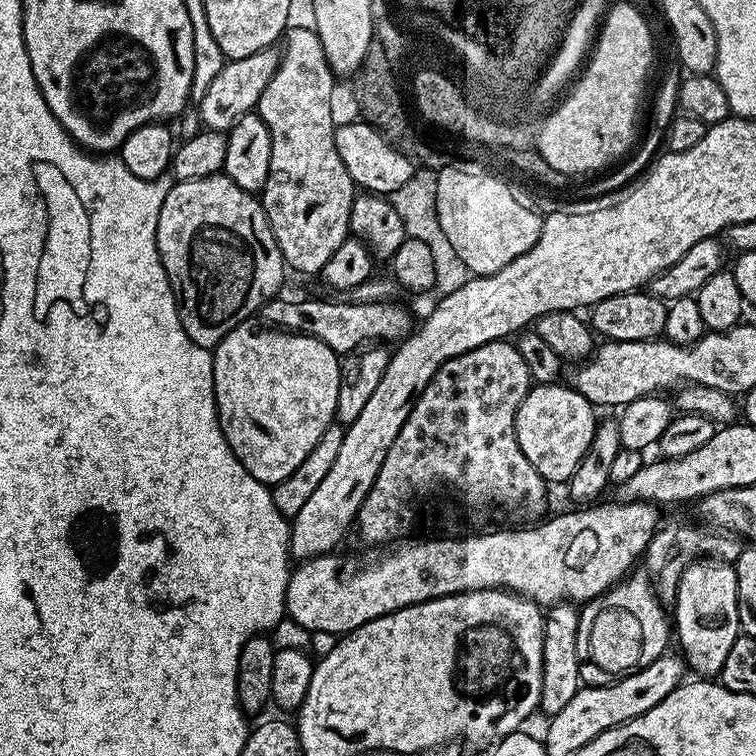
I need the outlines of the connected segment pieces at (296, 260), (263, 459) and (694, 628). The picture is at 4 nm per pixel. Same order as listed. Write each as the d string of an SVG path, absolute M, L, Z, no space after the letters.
M295 26L287 29L286 35L283 37L282 55L280 65L274 74L274 78L270 78L270 82L266 82L266 90L262 90L260 95L260 103L258 105L258 115L266 122L266 126L270 130L270 174L266 178L266 186L263 192L259 193L258 199L264 206L264 213L270 222L270 230L274 234L274 238L278 242L278 250L282 250L284 255L284 263L289 269L301 268L302 271L312 271L312 274L319 273L321 268L326 266L326 262L330 262L330 254L334 254L334 250L338 250L338 246L342 246L344 240L349 239L350 229L350 206L354 195L354 185L350 174L346 170L346 166L342 166L342 158L338 158L338 146L336 145L337 125L332 124L332 80L334 81L334 73L326 62L326 54L322 50L322 42L318 38L315 27L295 28Z
M255 319L244 320L222 342L218 342L212 352L214 366L214 394L216 413L220 419L220 429L238 462L258 478L258 482L275 486L302 462L306 454L318 446L318 438L336 420L338 406L338 386L340 385L341 357L326 342L318 342L313 336L303 336L301 332L281 330L275 326L265 326Z
M701 558L688 565L682 574L680 585L676 588L674 605L674 636L680 639L679 651L682 653L687 667L692 668L697 677L716 678L722 670L722 662L726 662L726 654L730 654L730 646L740 635L740 599L738 598L738 578L736 569L731 563L711 558Z

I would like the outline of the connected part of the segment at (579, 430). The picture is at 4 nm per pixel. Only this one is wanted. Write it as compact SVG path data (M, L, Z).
M564 382L536 384L529 388L516 411L518 446L522 446L522 454L530 458L530 466L538 470L545 482L563 485L578 470L583 456L590 450L597 423L597 409L589 400L582 398L576 388Z

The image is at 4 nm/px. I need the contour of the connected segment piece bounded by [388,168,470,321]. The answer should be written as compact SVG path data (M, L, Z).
M417 169L411 180L389 195L389 200L402 218L407 235L414 235L428 246L434 261L434 287L430 291L415 293L408 304L409 312L419 321L430 317L437 308L437 302L446 294L452 294L470 278L468 267L459 258L457 250L450 243L450 238L443 233L436 216L437 176L433 169Z

